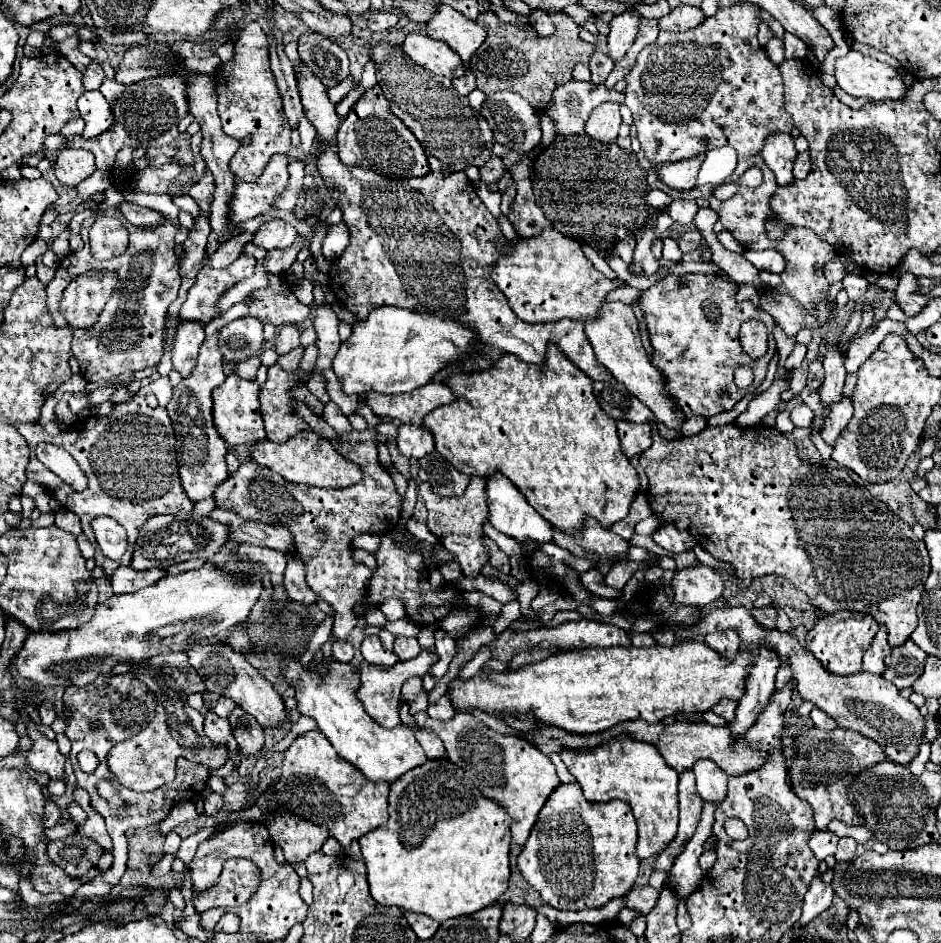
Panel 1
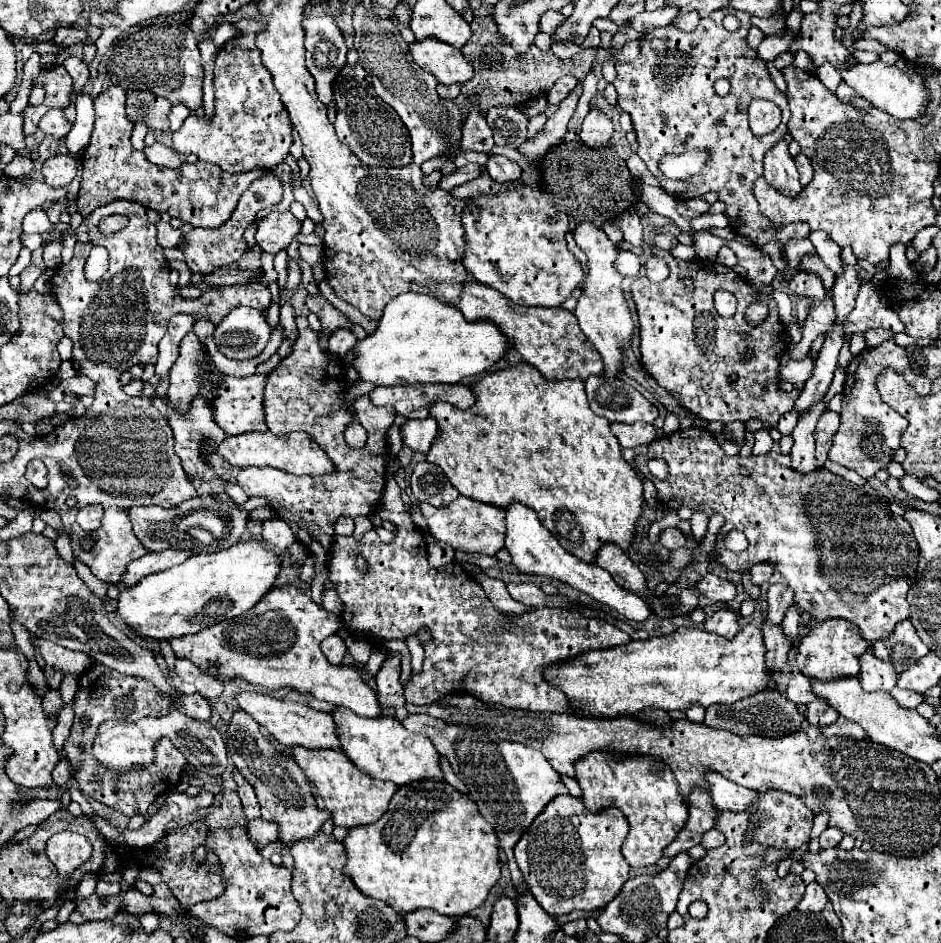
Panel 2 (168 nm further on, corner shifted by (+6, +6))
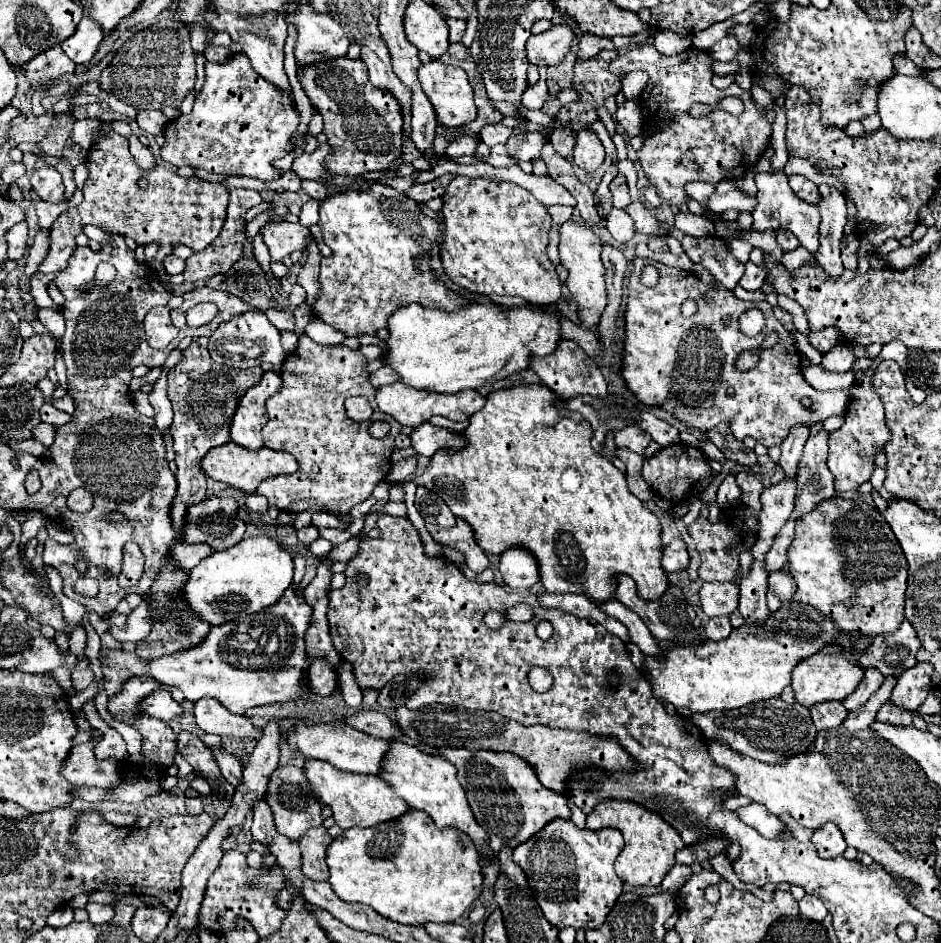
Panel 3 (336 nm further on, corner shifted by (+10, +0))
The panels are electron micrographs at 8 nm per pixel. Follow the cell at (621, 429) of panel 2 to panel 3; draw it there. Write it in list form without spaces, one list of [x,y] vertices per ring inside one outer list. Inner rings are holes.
[[[627,426],[615,434],[617,448],[627,448],[637,454],[641,454],[649,442],[651,442],[651,438],[645,432],[641,432],[641,428],[637,428],[637,426]]]

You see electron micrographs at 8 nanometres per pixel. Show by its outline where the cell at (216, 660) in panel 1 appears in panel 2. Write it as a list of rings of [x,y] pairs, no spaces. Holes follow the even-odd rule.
[[[251,692],[237,694],[237,702],[239,702],[241,710],[251,714],[263,728],[267,728],[277,738],[279,744],[283,744],[287,748],[303,746],[303,748],[341,750],[341,742],[337,738],[337,726],[329,712],[319,712],[301,702],[283,702],[283,700],[265,696],[265,694],[251,694]]]

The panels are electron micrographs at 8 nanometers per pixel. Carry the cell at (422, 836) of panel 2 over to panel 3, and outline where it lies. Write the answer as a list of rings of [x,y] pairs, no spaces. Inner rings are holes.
[[[409,808],[403,816],[373,828],[349,828],[327,848],[329,884],[345,902],[371,906],[401,924],[455,922],[483,890],[483,870],[473,840],[457,828],[437,828],[423,812]]]

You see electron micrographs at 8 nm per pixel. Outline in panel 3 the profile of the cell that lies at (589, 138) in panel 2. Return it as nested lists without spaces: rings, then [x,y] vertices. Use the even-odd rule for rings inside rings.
[[[583,128],[577,132],[577,146],[575,146],[575,152],[573,152],[573,162],[591,172],[591,170],[597,170],[605,160],[605,148],[599,140],[599,136],[589,130],[589,128]]]

